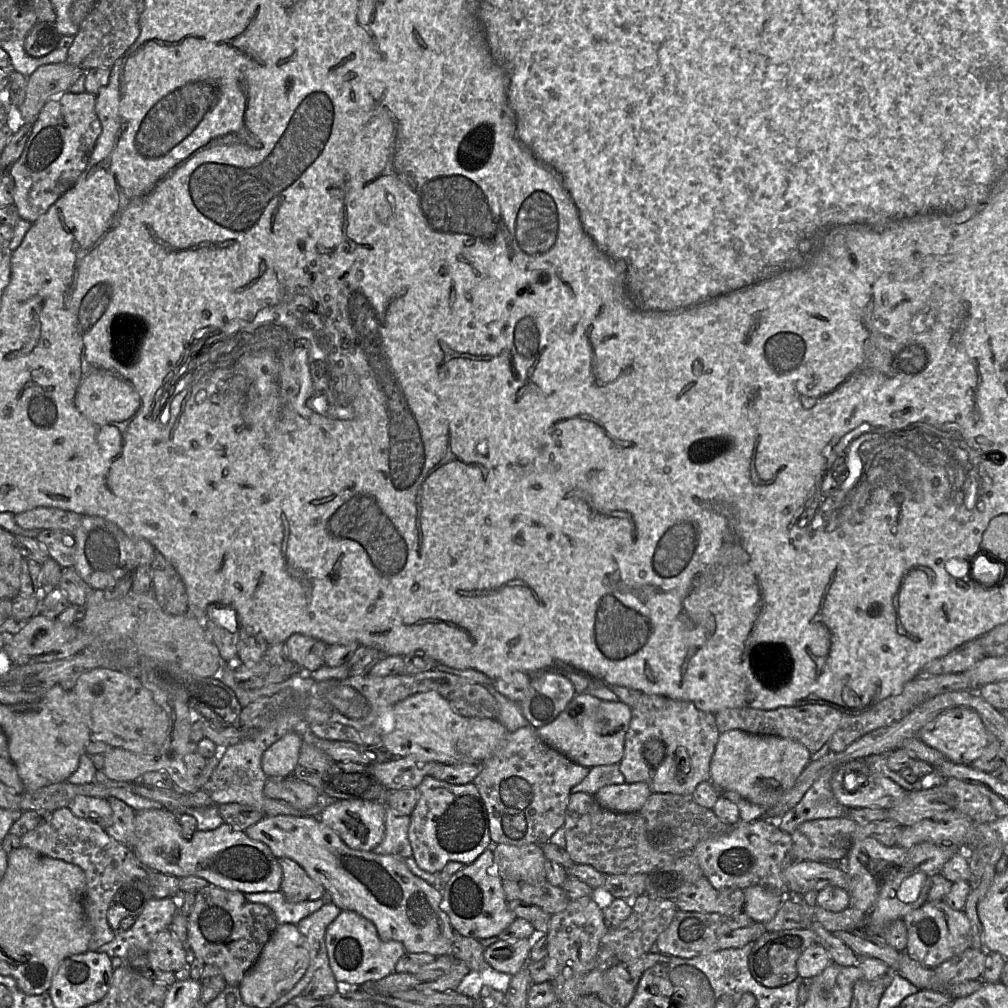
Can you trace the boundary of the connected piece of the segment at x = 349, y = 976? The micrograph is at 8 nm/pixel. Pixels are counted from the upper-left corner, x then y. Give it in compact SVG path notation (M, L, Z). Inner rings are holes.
M341 910L325 933L329 966L342 987L361 987L394 973L396 963L406 952L399 941L380 939L373 922L353 911Z

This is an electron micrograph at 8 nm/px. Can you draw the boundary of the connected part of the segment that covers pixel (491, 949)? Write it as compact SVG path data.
M525 938L498 940L484 950L483 957L496 971L513 976L528 964L533 943Z

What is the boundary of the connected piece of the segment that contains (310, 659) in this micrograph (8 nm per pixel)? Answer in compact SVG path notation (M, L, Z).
M296 633L284 642L288 659L308 671L315 671L324 665L324 652L327 647L321 640Z

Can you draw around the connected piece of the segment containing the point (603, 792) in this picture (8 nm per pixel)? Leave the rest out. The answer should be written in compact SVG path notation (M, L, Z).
M646 782L607 785L600 788L594 797L599 805L618 813L639 812L652 794Z

